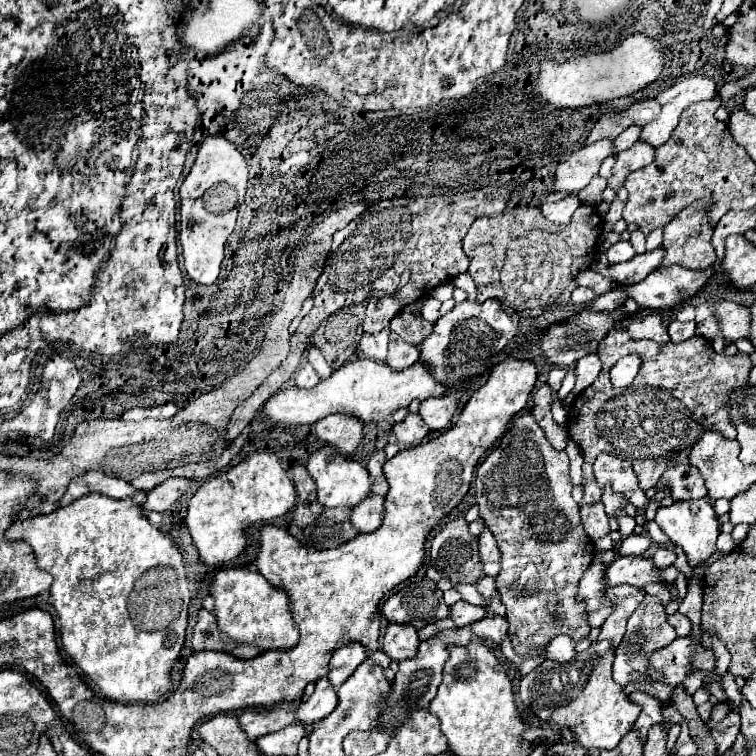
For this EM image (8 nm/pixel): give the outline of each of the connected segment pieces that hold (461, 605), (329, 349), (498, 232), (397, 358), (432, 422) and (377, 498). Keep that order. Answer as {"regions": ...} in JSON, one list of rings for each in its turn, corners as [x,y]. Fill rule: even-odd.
{"regions":[[[[458,601],[452,609],[452,615],[450,619],[456,623],[456,627],[464,627],[464,625],[470,625],[474,621],[480,621],[488,615],[488,611],[484,607],[476,607],[476,605],[470,605],[466,601]]],[[[348,305],[326,317],[312,335],[332,369],[342,367],[356,351],[362,337],[364,305]]],[[[514,207],[506,209],[498,217],[482,217],[474,221],[472,229],[462,241],[462,247],[470,257],[468,273],[476,281],[478,301],[486,301],[490,297],[502,301],[502,261],[506,261],[506,245],[510,245],[510,241],[514,241],[518,233],[530,233],[530,229],[538,229],[538,225],[548,225],[548,223],[550,221],[540,213],[538,207]],[[476,227],[488,227],[488,231]]],[[[390,333],[390,351],[386,363],[390,363],[392,369],[406,369],[414,365],[418,359],[420,359],[420,351],[416,345],[410,345],[400,335]]],[[[436,397],[436,399],[426,399],[420,403],[420,417],[430,429],[444,429],[452,423],[456,411],[458,411],[460,401],[446,397]]],[[[370,495],[366,497],[366,501],[362,501],[360,505],[356,505],[352,509],[352,525],[356,525],[356,529],[360,533],[372,533],[382,525],[384,519],[384,501],[386,497],[382,495]]]]}

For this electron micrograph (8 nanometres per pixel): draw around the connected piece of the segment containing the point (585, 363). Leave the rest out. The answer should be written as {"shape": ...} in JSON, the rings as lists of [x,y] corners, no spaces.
{"shape":[[[590,353],[590,355],[582,357],[582,361],[578,361],[576,367],[574,367],[576,385],[574,385],[572,393],[580,395],[586,387],[590,387],[596,381],[596,377],[600,375],[600,371],[602,371],[602,363],[600,363],[600,359],[598,359],[596,353]]]}

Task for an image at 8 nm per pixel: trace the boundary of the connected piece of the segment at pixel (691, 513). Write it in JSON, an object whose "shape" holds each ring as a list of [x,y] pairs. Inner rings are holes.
{"shape":[[[708,497],[676,501],[670,507],[660,507],[656,511],[654,521],[670,537],[670,541],[674,545],[682,547],[682,551],[688,557],[690,567],[696,567],[696,565],[708,561],[716,553],[716,539],[720,535],[720,525],[718,525],[718,515],[716,515],[712,501]]]}

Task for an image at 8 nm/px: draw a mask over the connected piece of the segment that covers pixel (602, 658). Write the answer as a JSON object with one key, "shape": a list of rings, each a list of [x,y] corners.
{"shape":[[[610,641],[592,643],[568,663],[544,661],[520,679],[520,699],[540,719],[550,717],[548,721],[556,725],[572,727],[576,743],[586,747],[586,751],[594,747],[616,747],[638,719],[642,707],[628,699],[622,685],[614,683],[612,663],[614,647]]]}

